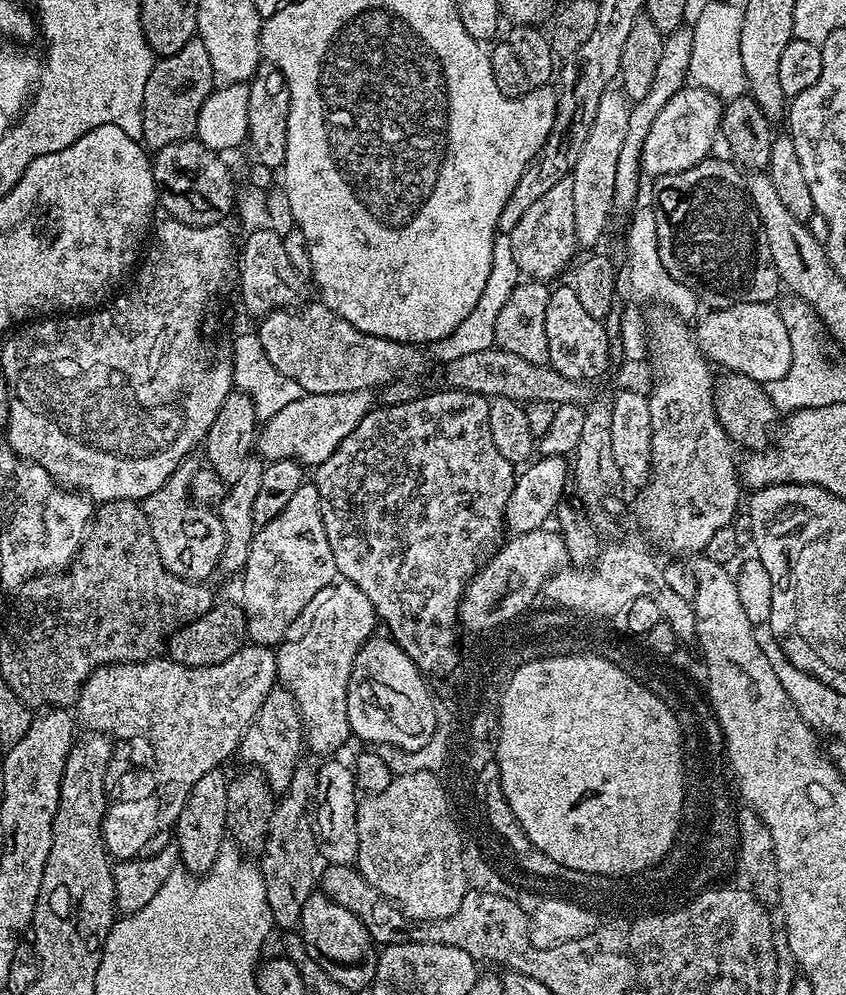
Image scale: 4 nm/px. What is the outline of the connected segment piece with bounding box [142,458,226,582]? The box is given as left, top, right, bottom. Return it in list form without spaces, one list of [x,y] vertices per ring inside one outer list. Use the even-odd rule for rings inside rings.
[[[192,458],[183,460],[170,478],[166,478],[163,486],[144,499],[142,507],[150,522],[154,546],[158,546],[158,558],[162,558],[162,566],[183,580],[208,582],[220,568],[226,534],[222,530],[219,515],[211,507],[193,502],[192,483],[198,467],[197,461],[194,461]]]

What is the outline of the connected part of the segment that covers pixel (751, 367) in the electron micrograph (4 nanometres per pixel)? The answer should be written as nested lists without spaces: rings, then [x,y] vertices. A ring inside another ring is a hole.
[[[750,302],[729,308],[714,308],[705,313],[700,325],[695,325],[694,335],[697,346],[713,365],[721,364],[721,369],[746,374],[746,378],[754,378],[765,386],[790,370],[790,334],[786,330],[786,322],[782,322],[779,307]]]

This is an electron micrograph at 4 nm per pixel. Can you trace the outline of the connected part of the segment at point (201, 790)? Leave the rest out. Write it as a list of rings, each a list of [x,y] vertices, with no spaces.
[[[223,767],[210,770],[210,774],[202,774],[198,782],[190,790],[184,800],[180,817],[174,821],[176,837],[174,843],[180,851],[179,863],[183,871],[193,874],[209,872],[220,853],[220,847],[226,843],[226,790],[230,779],[229,773],[224,773]]]

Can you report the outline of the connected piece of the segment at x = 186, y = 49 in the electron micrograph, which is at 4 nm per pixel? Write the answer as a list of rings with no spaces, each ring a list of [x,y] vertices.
[[[199,38],[186,42],[178,54],[159,57],[152,65],[150,78],[146,78],[143,143],[155,150],[174,142],[193,139],[198,126],[199,108],[214,91],[217,80],[214,66],[210,66],[210,54]]]

